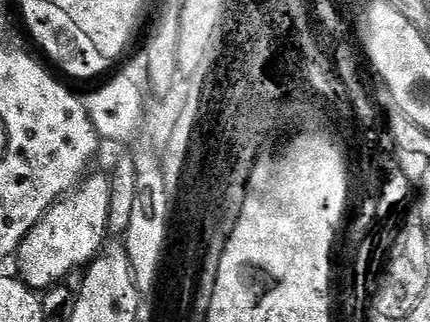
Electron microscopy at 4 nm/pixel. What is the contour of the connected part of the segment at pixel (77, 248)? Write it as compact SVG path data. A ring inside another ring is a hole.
M105 174L92 175L83 178L74 190L67 191L49 207L17 249L17 278L39 293L66 281L77 267L85 268L107 242L110 180Z

